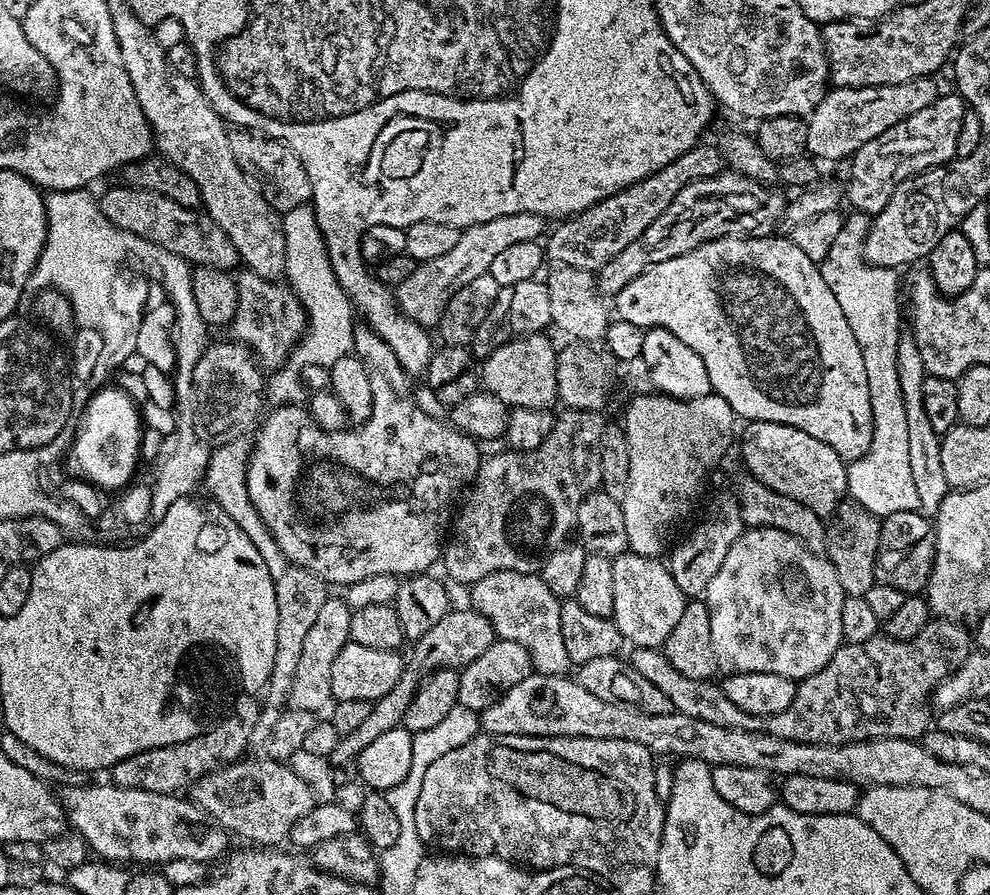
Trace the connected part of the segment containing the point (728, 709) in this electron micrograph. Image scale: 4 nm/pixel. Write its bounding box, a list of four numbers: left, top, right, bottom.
[626,618,974,744]

